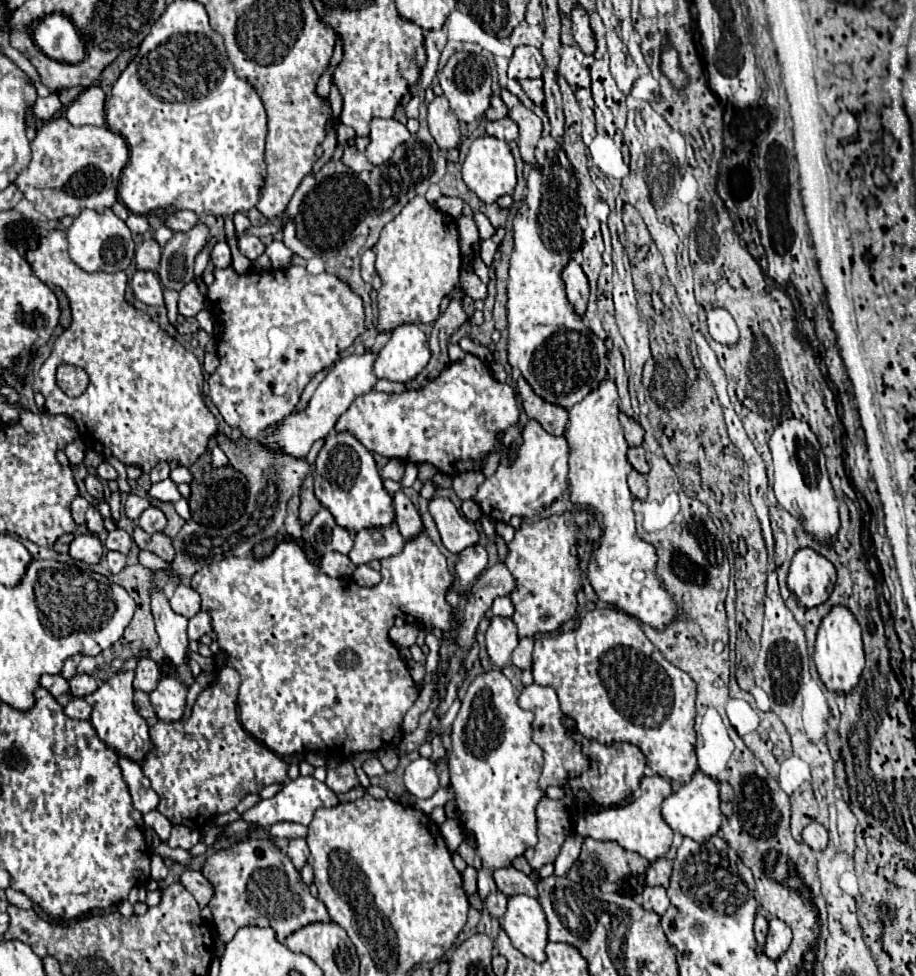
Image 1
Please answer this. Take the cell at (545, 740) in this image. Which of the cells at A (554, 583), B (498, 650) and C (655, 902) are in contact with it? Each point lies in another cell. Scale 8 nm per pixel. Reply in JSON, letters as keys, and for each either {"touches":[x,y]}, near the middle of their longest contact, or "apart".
{"A":"apart","B":"apart","C":"apart"}

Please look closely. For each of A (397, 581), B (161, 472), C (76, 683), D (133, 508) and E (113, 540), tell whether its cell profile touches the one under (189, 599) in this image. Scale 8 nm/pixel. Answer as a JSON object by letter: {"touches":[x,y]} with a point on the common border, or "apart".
{"A":{"touches":[196,592]},"B":"apart","C":"apart","D":"apart","E":"apart"}

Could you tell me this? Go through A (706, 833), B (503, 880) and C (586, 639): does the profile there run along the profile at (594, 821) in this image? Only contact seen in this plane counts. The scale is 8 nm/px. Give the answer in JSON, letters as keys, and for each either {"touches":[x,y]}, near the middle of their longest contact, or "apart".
{"A":{"touches":[663,816]},"B":"apart","C":{"touches":[663,777]}}

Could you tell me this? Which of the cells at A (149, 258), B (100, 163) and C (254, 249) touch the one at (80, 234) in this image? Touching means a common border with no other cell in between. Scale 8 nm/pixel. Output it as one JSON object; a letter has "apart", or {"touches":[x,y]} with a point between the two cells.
{"A":{"touches":[134,252]},"B":{"touches":[92,209]},"C":"apart"}

